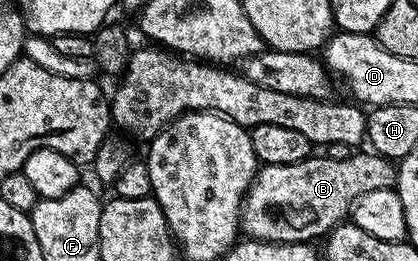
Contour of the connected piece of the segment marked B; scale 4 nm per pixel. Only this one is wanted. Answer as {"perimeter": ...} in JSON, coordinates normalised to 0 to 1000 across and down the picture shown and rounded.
{"perimeter":[[[847,579],[840,602],[758,602],[744,594],[727,605],[718,625],[699,625],[696,632],[627,632],[617,651],[617,667],[608,678],[605,701],[598,705],[598,728],[589,736],[589,762],[579,778],[579,858],[574,866],[577,889],[591,912],[612,923],[658,923],[677,939],[679,931],[708,931],[720,923],[725,931],[751,931],[763,916],[778,912],[792,877],[821,858],[830,843],[833,820],[840,812],[842,789],[856,759],[880,747],[880,732],[909,732],[911,724],[940,724],[947,709],[947,632],[935,605],[907,602],[892,579],[873,579],[876,586],[856,586],[866,579]]]}

